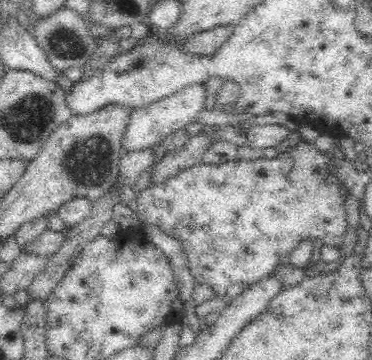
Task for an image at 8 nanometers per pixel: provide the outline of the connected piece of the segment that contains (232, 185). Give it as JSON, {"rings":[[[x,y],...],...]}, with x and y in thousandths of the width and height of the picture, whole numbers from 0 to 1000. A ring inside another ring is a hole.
{"rings":[[[809,389],[798,408],[777,411],[772,425],[755,428],[739,439],[696,436],[677,444],[661,444],[640,436],[632,447],[616,447],[583,458],[543,453],[492,472],[484,483],[444,500],[435,511],[406,514],[395,528],[374,533],[366,542],[366,561],[371,567],[366,594],[390,633],[441,644],[454,658],[487,675],[492,703],[497,706],[503,744],[519,764],[527,789],[551,789],[551,794],[567,800],[575,817],[570,825],[629,831],[664,803],[667,792],[699,781],[723,758],[734,756],[734,747],[745,739],[750,722],[755,717],[772,717],[777,703],[825,661],[844,658],[844,664],[863,667],[871,681],[911,692],[911,683],[922,678],[922,650],[927,644],[930,622],[922,542],[935,533],[935,528],[922,525],[922,517],[917,514],[922,511],[906,497],[895,453],[884,453],[871,422],[858,422],[841,400],[828,400],[817,389]]]}

